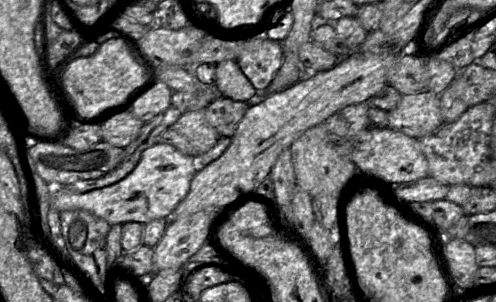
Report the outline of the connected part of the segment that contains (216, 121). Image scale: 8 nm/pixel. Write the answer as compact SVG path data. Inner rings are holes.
M218 96L205 109L208 123L215 128L220 137L232 137L242 120L250 103L234 101L230 98Z

